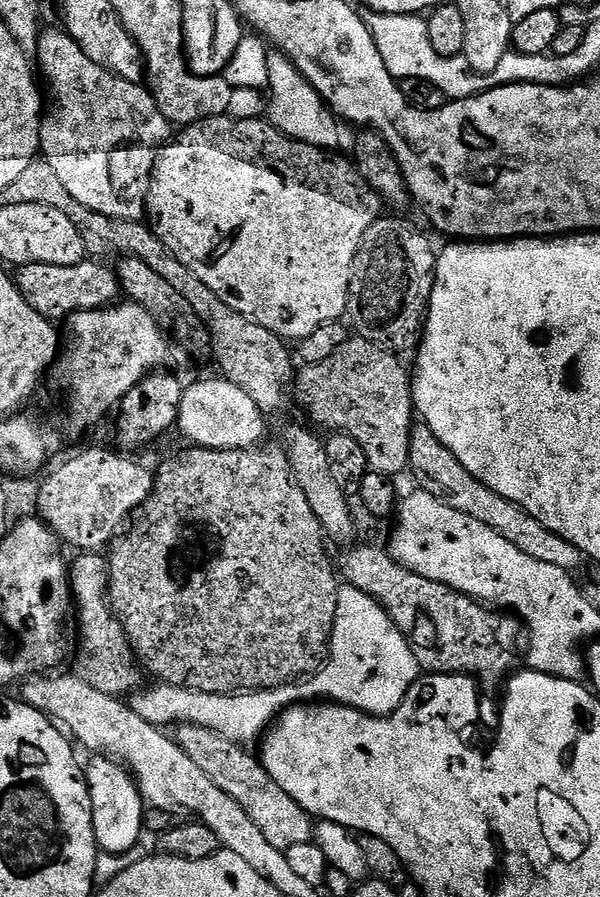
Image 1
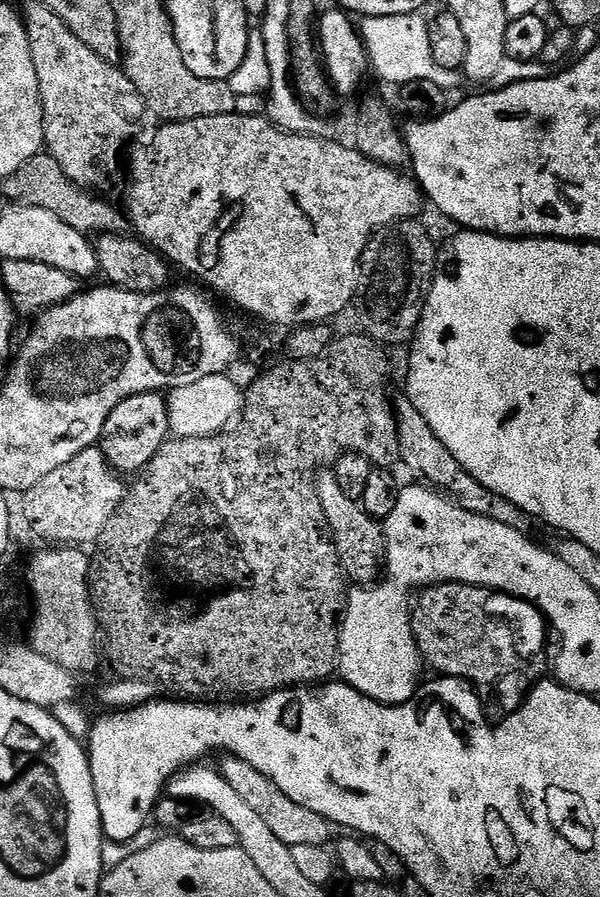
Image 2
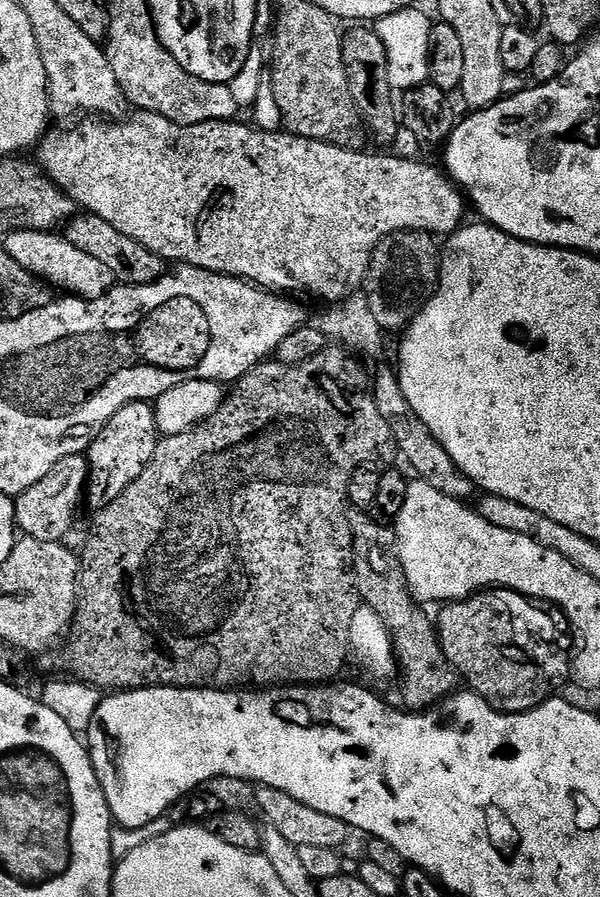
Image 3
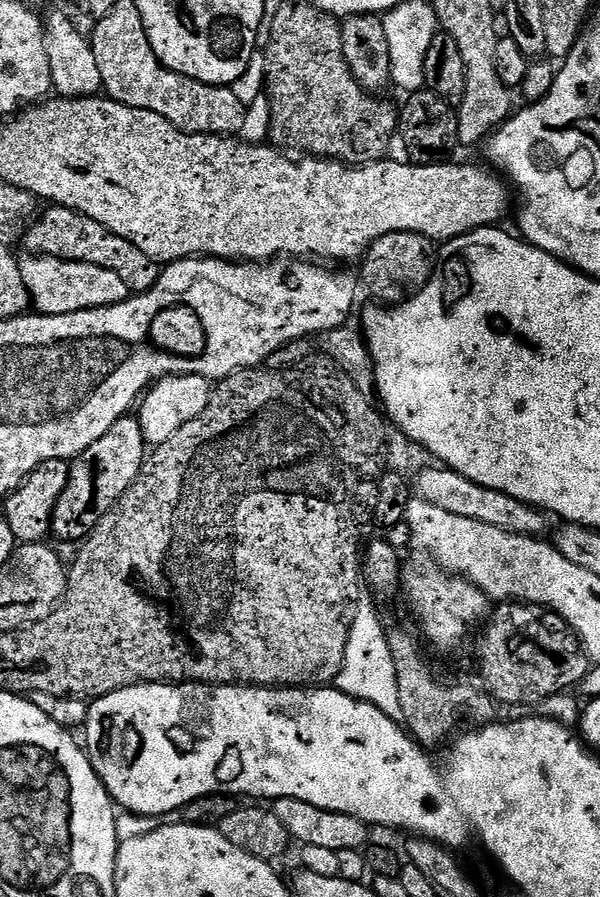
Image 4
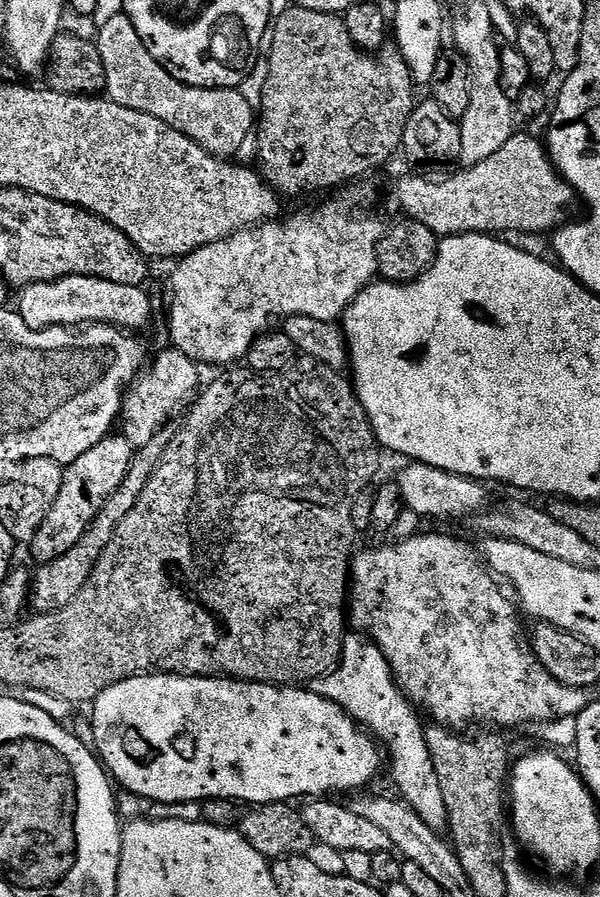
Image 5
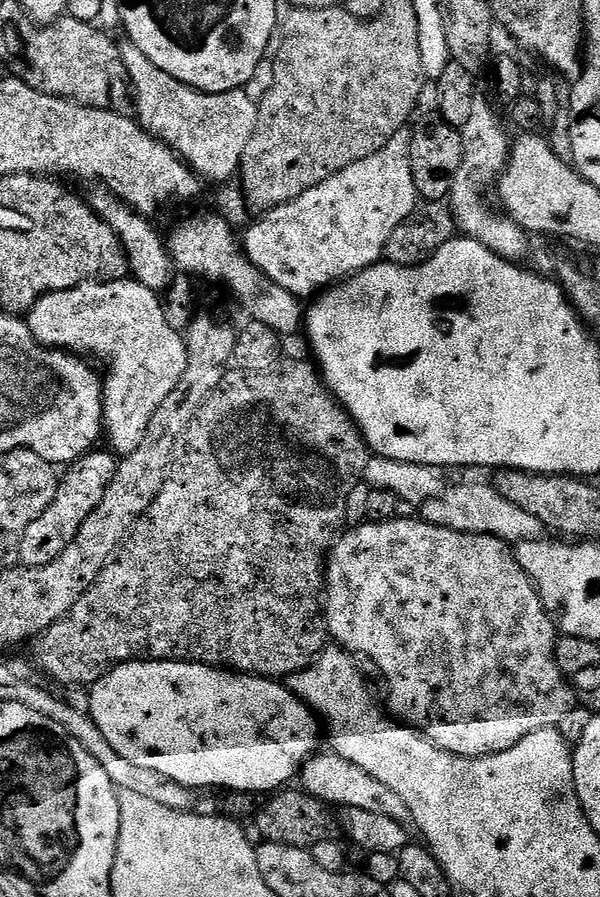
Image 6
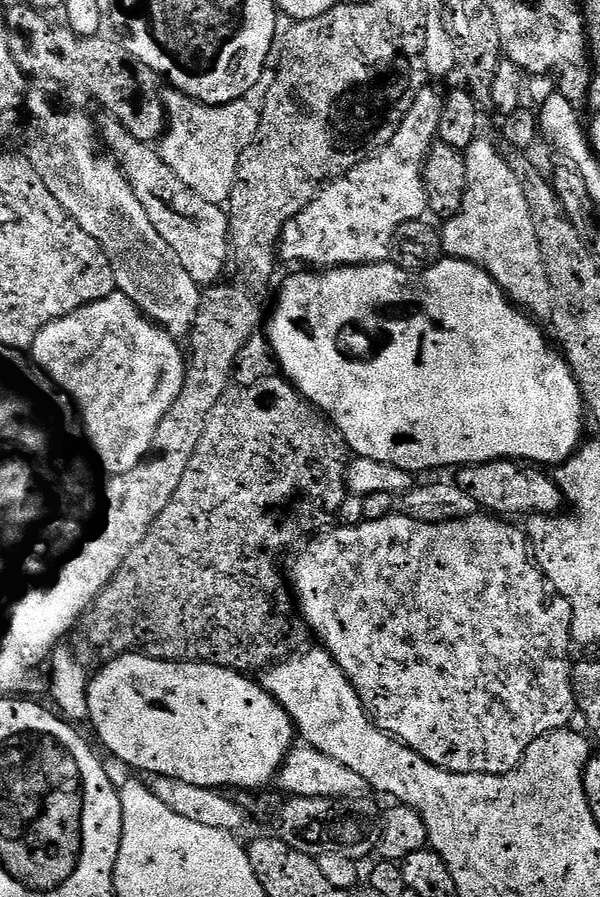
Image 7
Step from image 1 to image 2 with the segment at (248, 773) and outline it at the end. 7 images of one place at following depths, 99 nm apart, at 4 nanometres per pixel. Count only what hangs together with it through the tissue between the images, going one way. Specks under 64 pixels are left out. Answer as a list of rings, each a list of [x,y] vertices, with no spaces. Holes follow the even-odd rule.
[[[225,755],[221,760],[224,761],[218,764],[220,775],[226,778],[226,782],[230,782],[230,786],[234,786],[234,790],[238,790],[238,794],[242,794],[246,803],[264,819],[270,830],[274,830],[274,834],[278,834],[278,838],[282,838],[282,842],[292,848],[303,845],[322,847],[333,843],[334,826],[329,820],[322,818],[322,814],[314,814],[314,810],[298,806],[294,798],[286,798],[286,794],[282,794],[282,790],[278,790],[278,786],[274,786],[274,782],[270,782],[266,774],[254,770],[250,762],[242,762],[238,757],[230,755]]]

